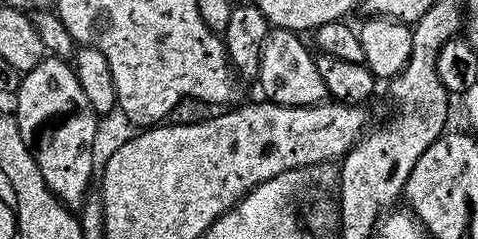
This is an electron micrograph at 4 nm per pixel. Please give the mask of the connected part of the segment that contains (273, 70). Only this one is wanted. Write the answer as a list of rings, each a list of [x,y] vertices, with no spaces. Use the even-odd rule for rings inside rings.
[[[280,26],[268,29],[260,52],[257,84],[263,89],[262,97],[283,107],[317,106],[328,99],[328,92],[321,74],[317,71],[314,55],[294,30]]]

